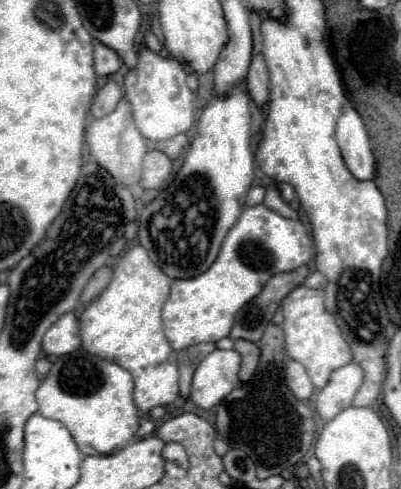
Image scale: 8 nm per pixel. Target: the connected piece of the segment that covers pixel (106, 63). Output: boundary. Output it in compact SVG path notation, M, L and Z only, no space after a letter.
M97 42L95 44L95 72L99 76L111 76L119 70L119 66L121 66L121 56L109 46Z

